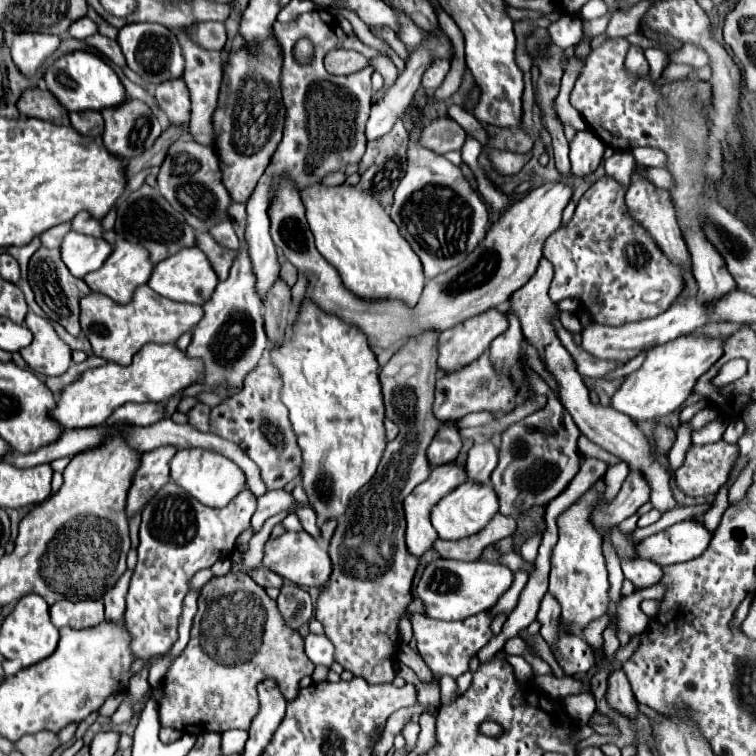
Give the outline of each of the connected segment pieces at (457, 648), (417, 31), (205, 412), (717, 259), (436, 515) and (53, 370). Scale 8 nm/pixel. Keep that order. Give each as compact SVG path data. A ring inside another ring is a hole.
M481 612L475 616L469 616L465 620L459 622L445 622L445 620L435 620L429 616L421 616L415 614L413 616L413 634L415 634L415 642L417 642L417 650L423 656L423 660L427 662L427 666L431 668L431 672L437 674L447 674L447 676L461 676L463 672L469 670L469 658L475 656L491 638L491 616L489 612Z
M399 14L399 22L401 22L401 30L397 32L397 36L407 46L407 52L409 52L413 50L413 46L417 46L417 42L421 42L421 34L425 34L425 30L415 26L411 18L405 18L405 14Z
M197 404L189 412L189 424L199 428L201 432L209 432L209 406L207 404Z
M685 228L683 238L691 254L691 270L699 286L697 298L701 302L717 300L717 296L721 298L737 288L731 274L725 268L721 254L717 254L717 248L711 246L711 242L705 238L701 230Z
M469 480L433 506L431 524L437 530L441 540L461 540L461 538L477 534L485 524L489 524L489 520L497 512L499 512L499 498L497 498L493 486Z
M29 312L25 324L33 332L33 342L19 350L27 366L45 376L61 376L71 364L71 348L57 338L49 320Z

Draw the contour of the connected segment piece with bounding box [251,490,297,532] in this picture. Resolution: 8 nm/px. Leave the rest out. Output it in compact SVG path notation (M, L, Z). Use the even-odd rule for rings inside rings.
M269 490L267 494L263 494L257 500L257 512L251 518L253 532L259 532L267 518L271 518L271 516L275 516L279 512L291 510L295 504L297 502L295 502L295 498L293 498L291 492L285 492L285 490Z

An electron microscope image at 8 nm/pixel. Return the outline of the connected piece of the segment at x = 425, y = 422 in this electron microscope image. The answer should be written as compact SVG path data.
M423 330L421 334L415 334L411 340L401 346L391 360L381 368L381 386L383 386L383 398L385 398L385 414L389 420L393 420L399 426L399 434L395 440L387 442L385 454L377 466L377 472L373 474L371 482L365 484L345 508L343 518L339 520L339 526L335 528L331 540L329 540L329 558L333 564L333 572L321 590L317 606L315 606L315 618L323 624L325 636L335 646L335 662L339 662L345 670L349 670L353 676L359 676L367 680L369 684L383 684L393 682L395 678L395 654L399 648L399 620L403 618L407 606L413 600L411 584L413 576L419 566L419 558L409 554L405 546L405 516L403 516L403 500L407 494L413 492L413 488L429 478L431 464L427 460L427 446L431 444L439 420L433 418L431 404L433 404L433 386L435 386L435 374L437 374L437 338L441 332L437 330Z

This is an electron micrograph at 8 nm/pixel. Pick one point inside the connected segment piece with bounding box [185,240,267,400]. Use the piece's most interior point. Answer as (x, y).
(230, 339)

